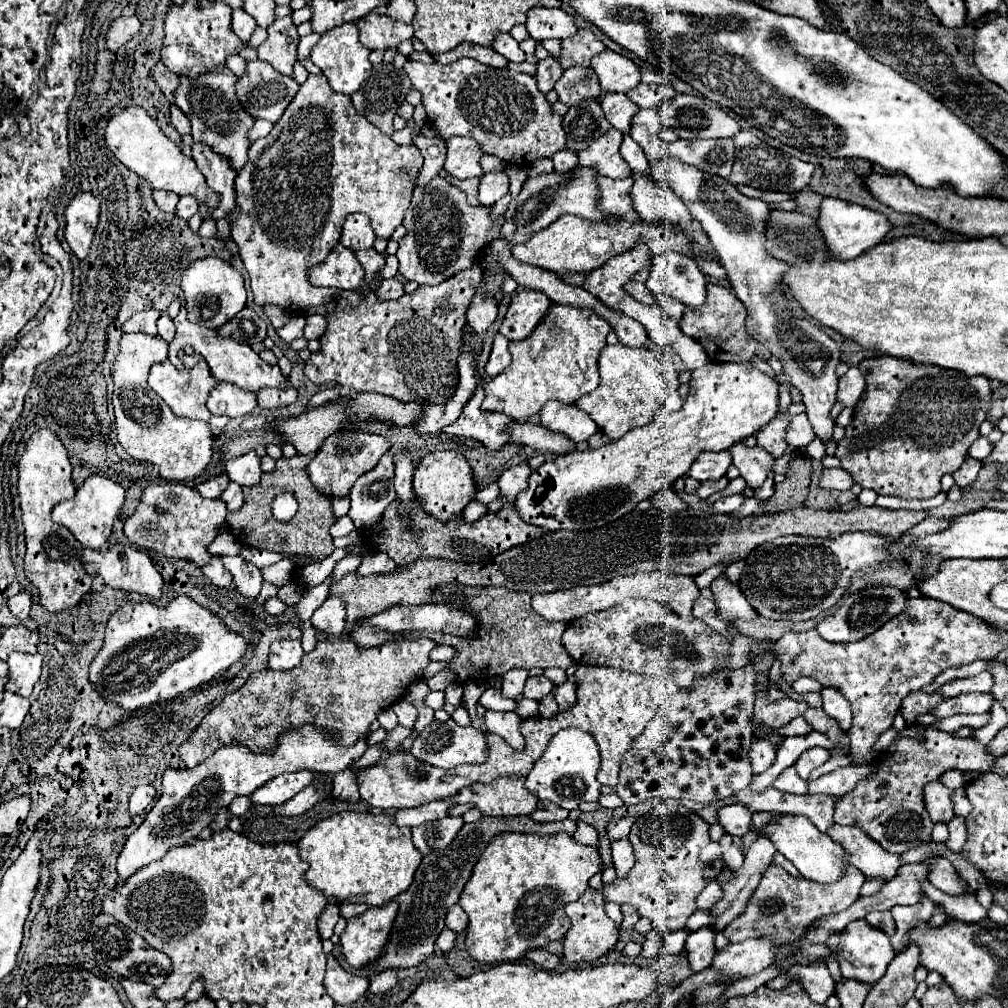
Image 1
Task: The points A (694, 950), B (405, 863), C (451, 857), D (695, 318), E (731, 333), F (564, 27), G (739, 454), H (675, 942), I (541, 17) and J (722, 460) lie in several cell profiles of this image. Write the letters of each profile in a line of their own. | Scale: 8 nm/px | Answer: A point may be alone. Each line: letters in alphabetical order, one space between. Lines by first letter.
A
B
C
D E
F I
G
H
J

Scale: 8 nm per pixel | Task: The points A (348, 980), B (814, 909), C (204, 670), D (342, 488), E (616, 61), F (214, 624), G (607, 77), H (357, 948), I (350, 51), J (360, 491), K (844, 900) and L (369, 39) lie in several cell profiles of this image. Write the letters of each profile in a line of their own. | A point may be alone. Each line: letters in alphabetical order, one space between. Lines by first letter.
A
B K
C F
D
E G
H
I
J
L

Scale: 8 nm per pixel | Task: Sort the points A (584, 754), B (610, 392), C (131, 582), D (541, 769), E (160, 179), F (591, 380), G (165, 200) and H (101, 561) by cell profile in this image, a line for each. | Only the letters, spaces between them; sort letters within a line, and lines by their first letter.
A D
B
C H
E
F
G

